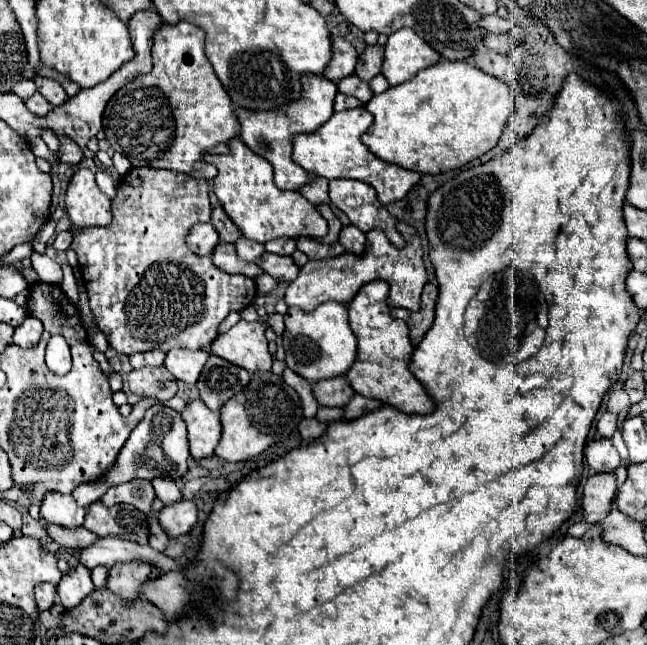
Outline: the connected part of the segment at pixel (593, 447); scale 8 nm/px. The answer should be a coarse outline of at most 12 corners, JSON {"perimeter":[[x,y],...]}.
{"perimeter":[[594,439],[584,449],[594,473],[614,473],[620,455],[610,439]]}

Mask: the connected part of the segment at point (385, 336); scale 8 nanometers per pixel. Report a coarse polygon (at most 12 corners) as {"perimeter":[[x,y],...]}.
{"perimeter":[[386,281],[348,305],[356,393],[398,411],[432,413],[408,369],[408,325],[390,317]]}

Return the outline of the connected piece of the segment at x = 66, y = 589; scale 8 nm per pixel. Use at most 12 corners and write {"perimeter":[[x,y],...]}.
{"perimeter":[[76,565],[62,575],[58,597],[74,609],[94,591],[90,569]]}

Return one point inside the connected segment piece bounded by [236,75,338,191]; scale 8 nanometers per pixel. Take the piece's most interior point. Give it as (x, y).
(269, 133)

